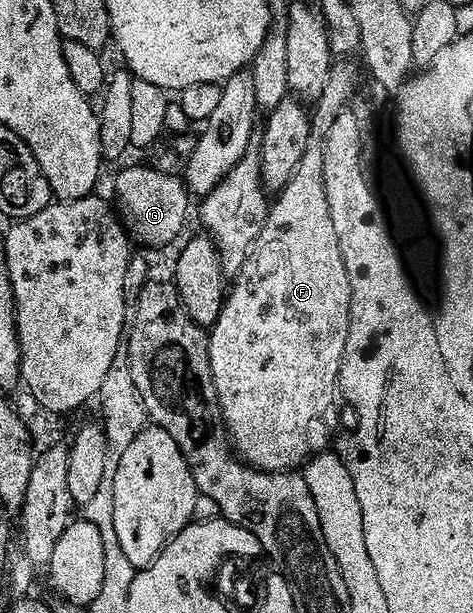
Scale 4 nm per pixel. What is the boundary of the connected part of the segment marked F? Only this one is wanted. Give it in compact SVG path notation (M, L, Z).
M313 141L309 149L305 149L305 157L301 157L301 165L297 165L294 177L289 185L284 187L279 199L274 200L270 208L267 223L259 234L259 242L255 244L247 264L239 272L230 288L227 303L223 307L217 325L210 328L209 342L211 345L211 368L213 381L219 398L218 410L223 411L227 418L225 429L229 434L233 450L242 462L257 471L268 471L271 475L295 473L311 462L316 455L322 455L335 439L335 430L339 427L339 403L341 407L341 392L339 390L339 374L345 357L345 345L349 341L349 325L351 324L351 282L345 269L345 261L341 253L341 245L337 241L337 229L333 229L333 213L329 213L329 197L325 189L325 153L324 144Z

